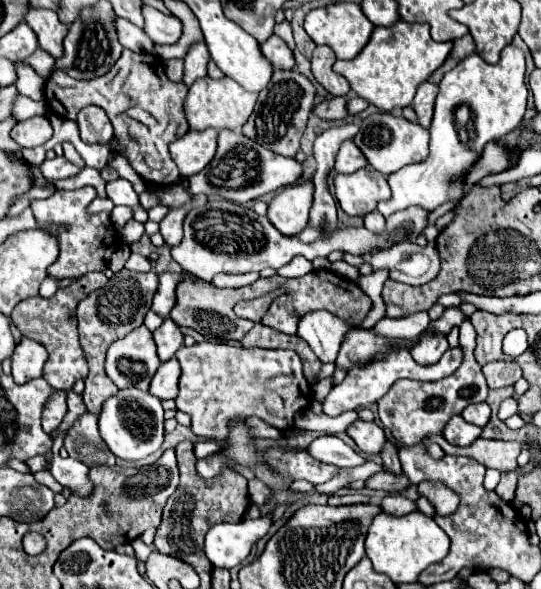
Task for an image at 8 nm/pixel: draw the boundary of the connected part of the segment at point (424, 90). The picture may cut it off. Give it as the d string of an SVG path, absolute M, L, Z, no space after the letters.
M424 81L418 91L416 91L416 97L414 97L414 111L418 115L418 123L428 129L430 123L432 123L432 115L434 115L434 101L436 101L436 95L438 95L438 85L430 83L430 81Z

